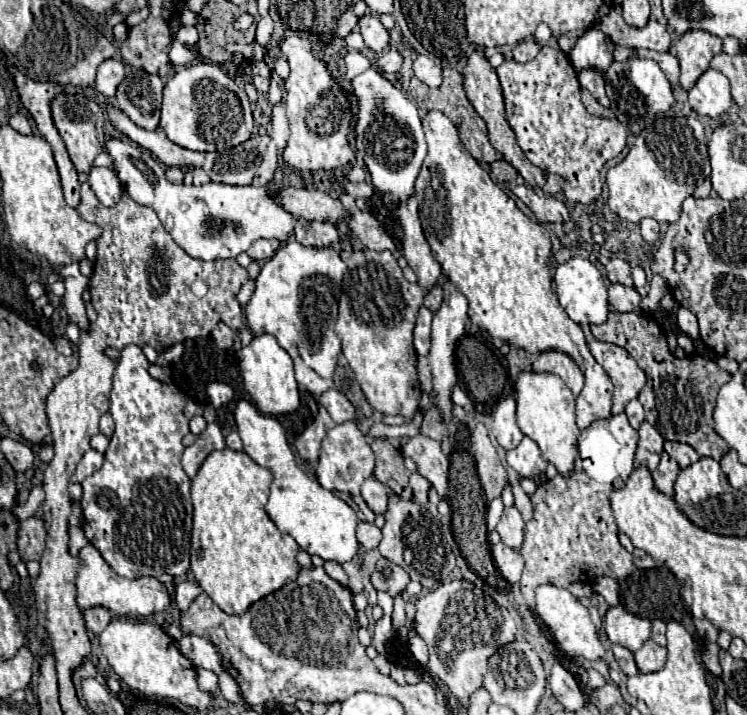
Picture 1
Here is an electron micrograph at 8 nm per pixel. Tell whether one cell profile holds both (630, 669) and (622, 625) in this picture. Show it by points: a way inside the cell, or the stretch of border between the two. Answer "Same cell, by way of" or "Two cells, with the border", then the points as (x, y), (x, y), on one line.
Two cells, with the border (613, 644), (623, 645), (623, 647), (626, 647), (627, 649), (629, 649), (629, 651), (632, 651), (634, 654)

